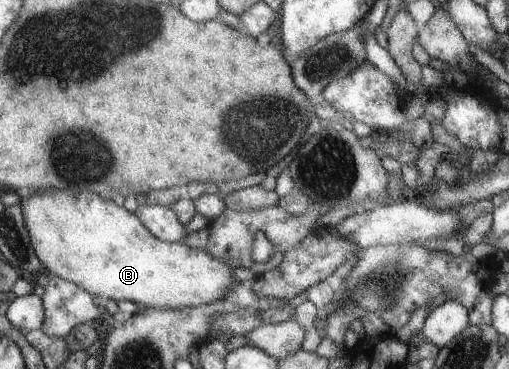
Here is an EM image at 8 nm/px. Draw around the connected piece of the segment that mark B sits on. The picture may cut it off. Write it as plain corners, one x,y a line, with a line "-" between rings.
28,191
21,193
18,203
28,239
46,274
72,282
92,297
129,300
144,308
181,308
215,302
223,298
234,284
231,267
223,260
209,256
204,249
155,238
145,230
145,225
137,220
135,213
113,204
111,200
103,200
93,192

